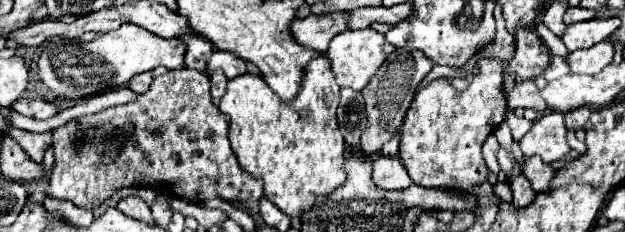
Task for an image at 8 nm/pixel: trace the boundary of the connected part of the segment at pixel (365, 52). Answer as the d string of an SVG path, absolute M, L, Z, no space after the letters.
M359 29L359 31L345 31L345 33L339 33L337 37L333 37L333 41L327 49L327 57L331 61L331 69L333 69L337 85L361 91L371 81L373 73L377 73L377 69L383 65L385 57L393 51L395 51L395 47L389 45L389 41L385 41L385 37L381 33L377 33L373 29Z

